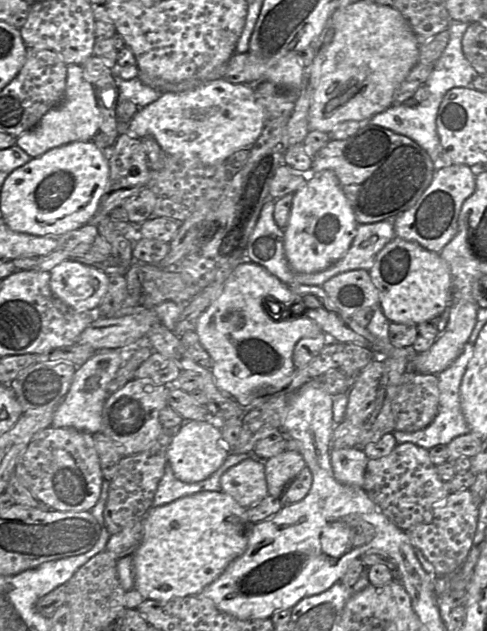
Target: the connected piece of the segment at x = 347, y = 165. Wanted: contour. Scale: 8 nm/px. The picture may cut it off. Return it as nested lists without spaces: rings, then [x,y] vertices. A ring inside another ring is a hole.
[[[368,123],[345,140],[330,140],[316,153],[311,173],[324,170],[336,175],[358,225],[394,220],[418,201],[436,172],[429,154],[414,140]]]

